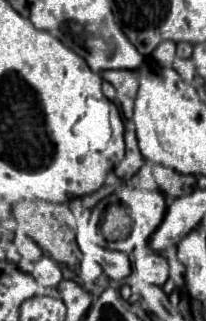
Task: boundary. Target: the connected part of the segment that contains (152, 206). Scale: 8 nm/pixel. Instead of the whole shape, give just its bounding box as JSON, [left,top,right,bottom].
[112,187,166,253]

